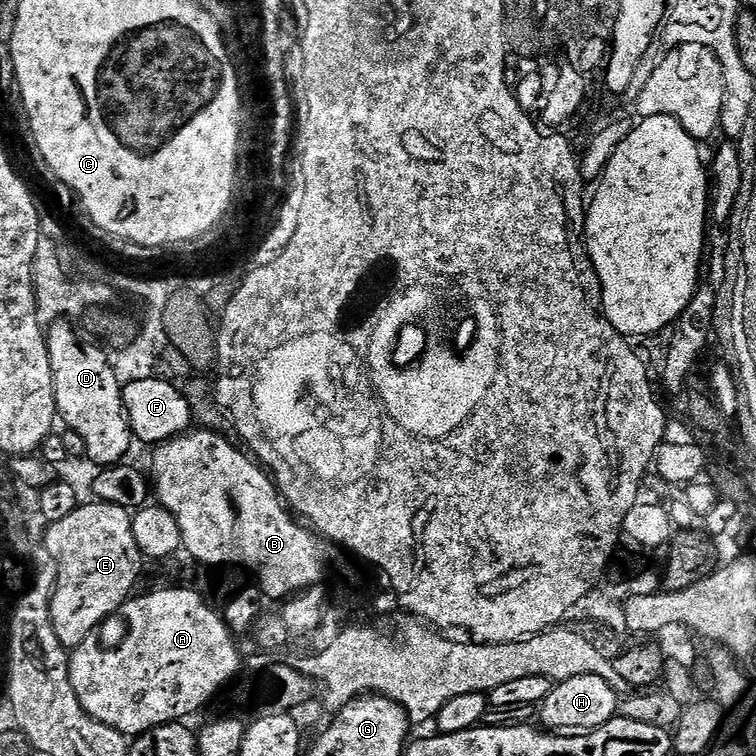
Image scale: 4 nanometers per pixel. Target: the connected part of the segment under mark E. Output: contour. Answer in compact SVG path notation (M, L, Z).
M81 503L80 507L74 510L74 514L66 514L62 522L48 524L42 537L42 544L48 547L47 555L55 560L57 566L56 589L51 600L53 628L68 650L89 639L95 633L92 631L107 616L112 616L115 612L117 615L123 609L137 591L135 588L140 580L140 567L146 564L146 557L140 551L135 538L133 513L118 505L91 503Z

